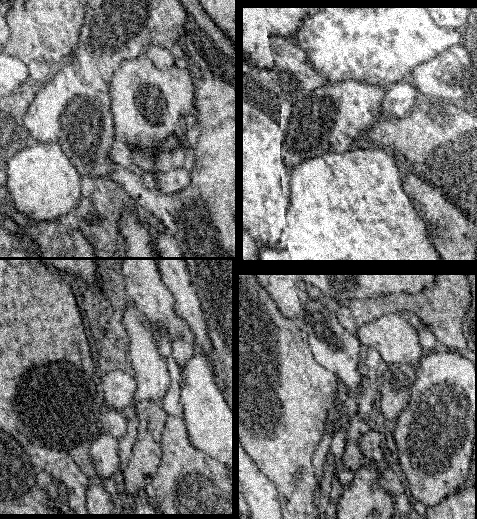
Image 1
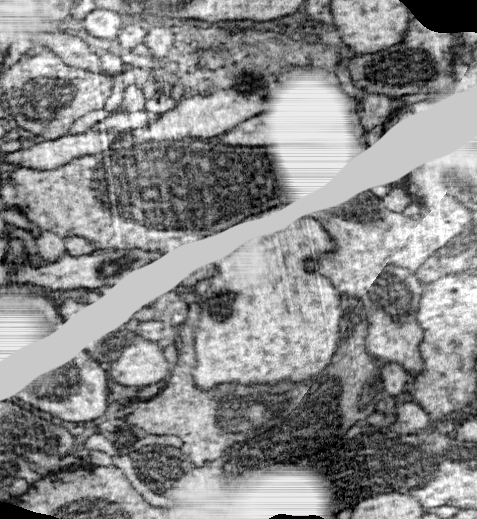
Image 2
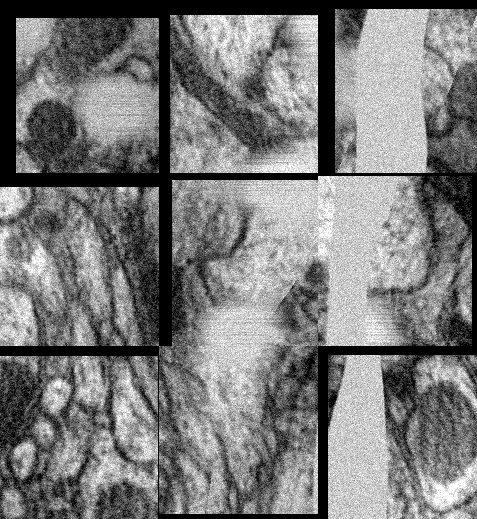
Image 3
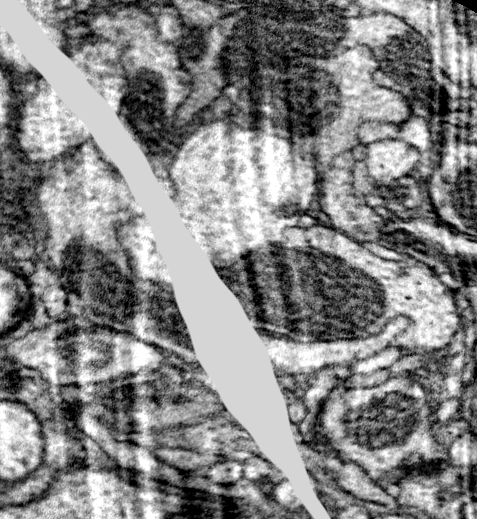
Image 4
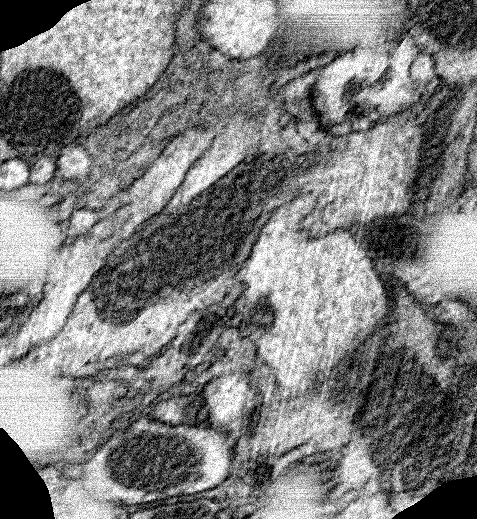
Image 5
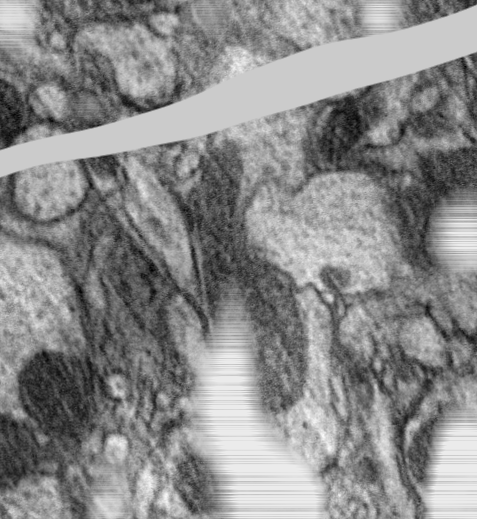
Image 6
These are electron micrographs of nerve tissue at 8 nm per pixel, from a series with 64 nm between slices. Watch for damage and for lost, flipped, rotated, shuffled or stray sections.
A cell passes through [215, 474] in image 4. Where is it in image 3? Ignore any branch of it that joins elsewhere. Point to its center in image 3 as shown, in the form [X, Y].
[57, 393]

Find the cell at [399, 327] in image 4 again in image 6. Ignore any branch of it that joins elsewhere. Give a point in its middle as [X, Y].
[187, 328]

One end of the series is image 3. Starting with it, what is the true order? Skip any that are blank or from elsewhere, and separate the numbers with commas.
3, 1, 5, 2, 6, 4

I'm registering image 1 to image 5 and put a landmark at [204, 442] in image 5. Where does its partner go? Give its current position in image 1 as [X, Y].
[434, 377]

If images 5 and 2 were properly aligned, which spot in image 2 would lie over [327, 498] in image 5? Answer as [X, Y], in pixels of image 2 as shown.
[165, 493]

